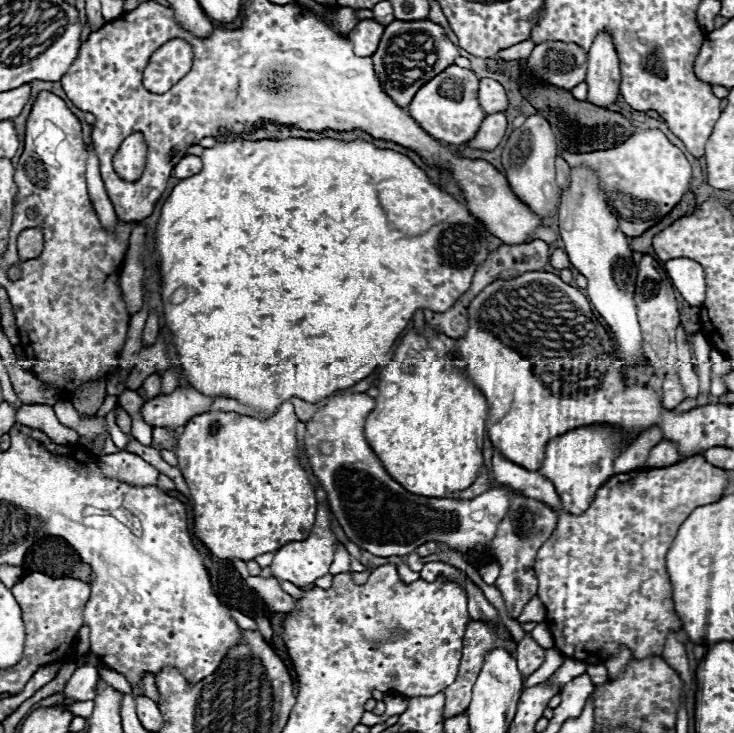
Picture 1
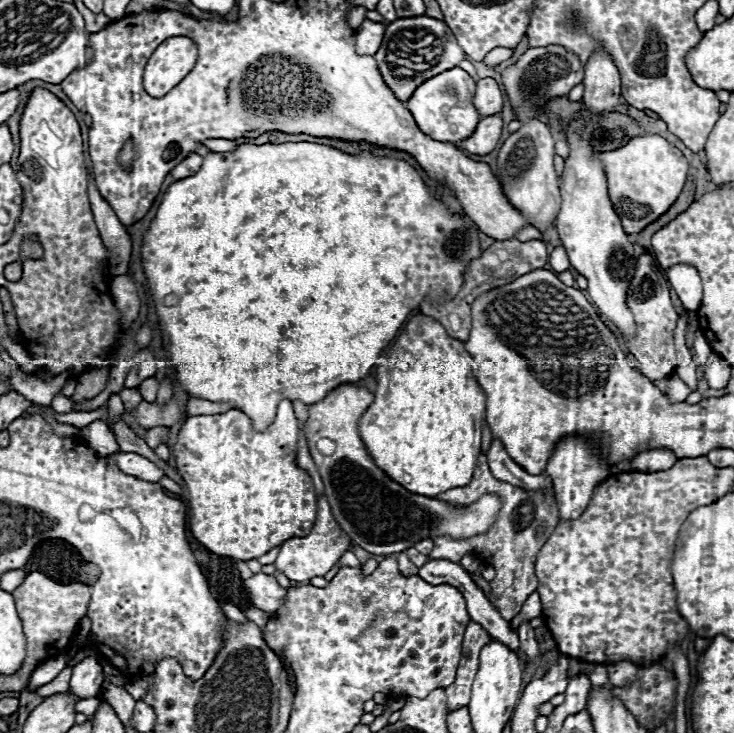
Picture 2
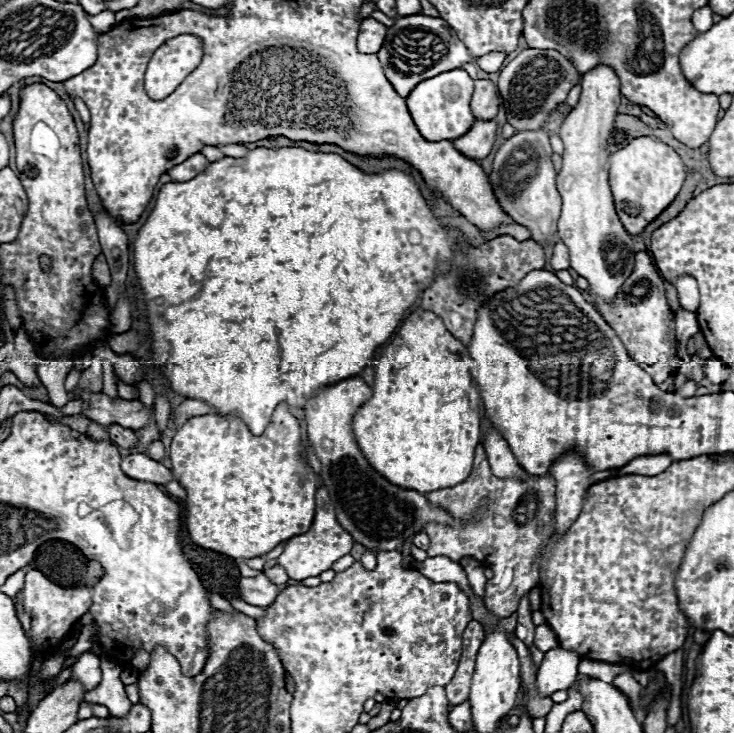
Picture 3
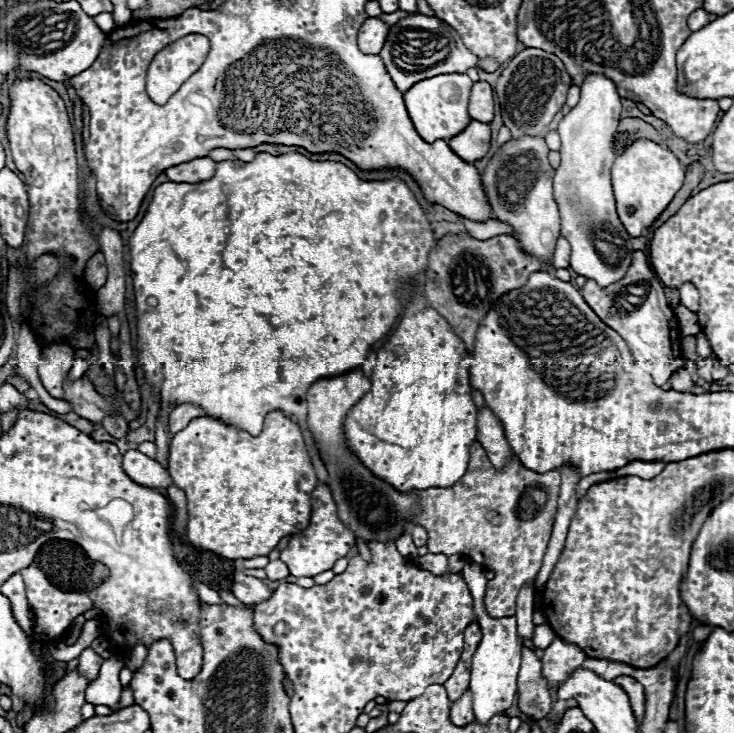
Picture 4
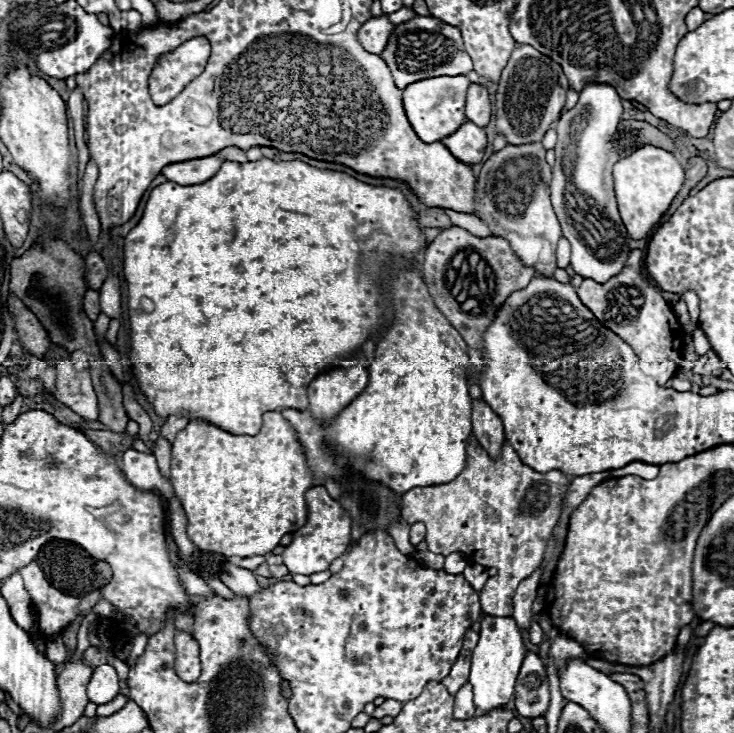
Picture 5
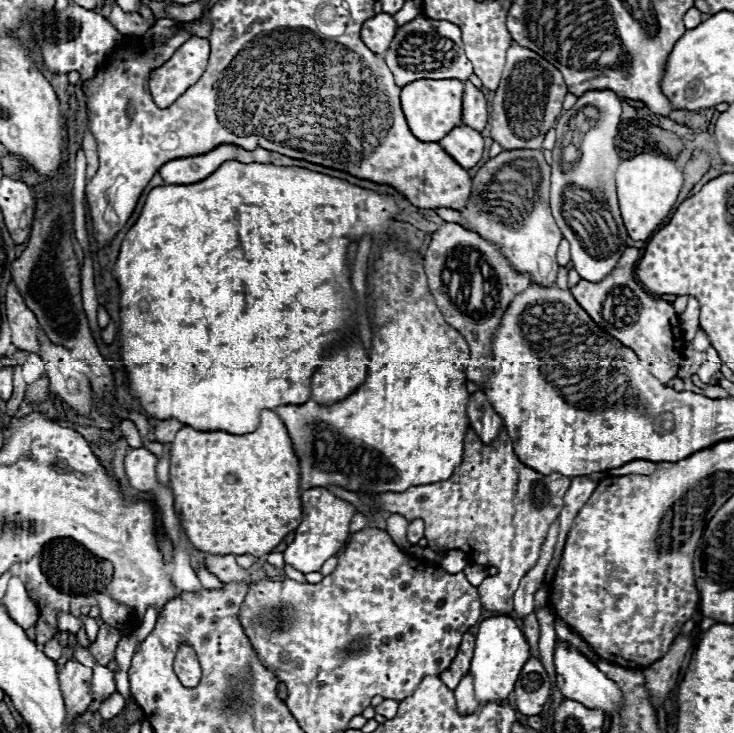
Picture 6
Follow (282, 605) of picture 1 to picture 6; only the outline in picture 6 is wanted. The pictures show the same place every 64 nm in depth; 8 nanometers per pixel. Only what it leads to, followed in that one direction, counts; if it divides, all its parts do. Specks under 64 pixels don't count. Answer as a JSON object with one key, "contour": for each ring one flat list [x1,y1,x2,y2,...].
{"contour":[[206,556,206,568,212,574,216,574,224,584,230,584,230,582,244,582,246,586,252,584,248,570,240,568,234,556]]}

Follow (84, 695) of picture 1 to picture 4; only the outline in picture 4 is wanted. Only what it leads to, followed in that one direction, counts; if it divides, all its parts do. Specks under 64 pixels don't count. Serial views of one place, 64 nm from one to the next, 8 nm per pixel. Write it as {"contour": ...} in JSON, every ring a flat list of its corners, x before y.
{"contour":[[86,648,86,650,80,654,80,658,78,658,78,672,84,674,84,676,88,678,88,682,92,682,92,680,98,678,98,672,100,672,102,662,104,662,102,656,98,656,94,650]]}

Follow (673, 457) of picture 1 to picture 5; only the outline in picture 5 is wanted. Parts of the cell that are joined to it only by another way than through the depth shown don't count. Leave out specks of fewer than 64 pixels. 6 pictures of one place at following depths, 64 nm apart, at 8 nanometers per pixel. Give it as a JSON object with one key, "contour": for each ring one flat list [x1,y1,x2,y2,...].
{"contour":[[630,462,628,466,624,468,618,468,618,470,612,470,612,476,614,478,622,478,622,476,640,476,644,480,652,480,656,478,660,466,658,464,648,464,648,462]]}

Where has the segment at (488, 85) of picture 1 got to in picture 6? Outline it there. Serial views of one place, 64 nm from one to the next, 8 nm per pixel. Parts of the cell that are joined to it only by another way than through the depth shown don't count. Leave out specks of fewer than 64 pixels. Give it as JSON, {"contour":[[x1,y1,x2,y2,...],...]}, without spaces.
{"contour":[[466,82,464,100,462,100,462,124,472,126,474,130,484,130,488,122,488,104,484,92,478,90,472,82]]}

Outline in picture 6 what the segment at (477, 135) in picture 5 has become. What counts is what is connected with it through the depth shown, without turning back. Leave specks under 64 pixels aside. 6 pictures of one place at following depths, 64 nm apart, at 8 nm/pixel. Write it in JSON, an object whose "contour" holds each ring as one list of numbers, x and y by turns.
{"contour":[[456,126,438,142,460,166,472,168,478,164,484,152,484,138,470,126]]}

